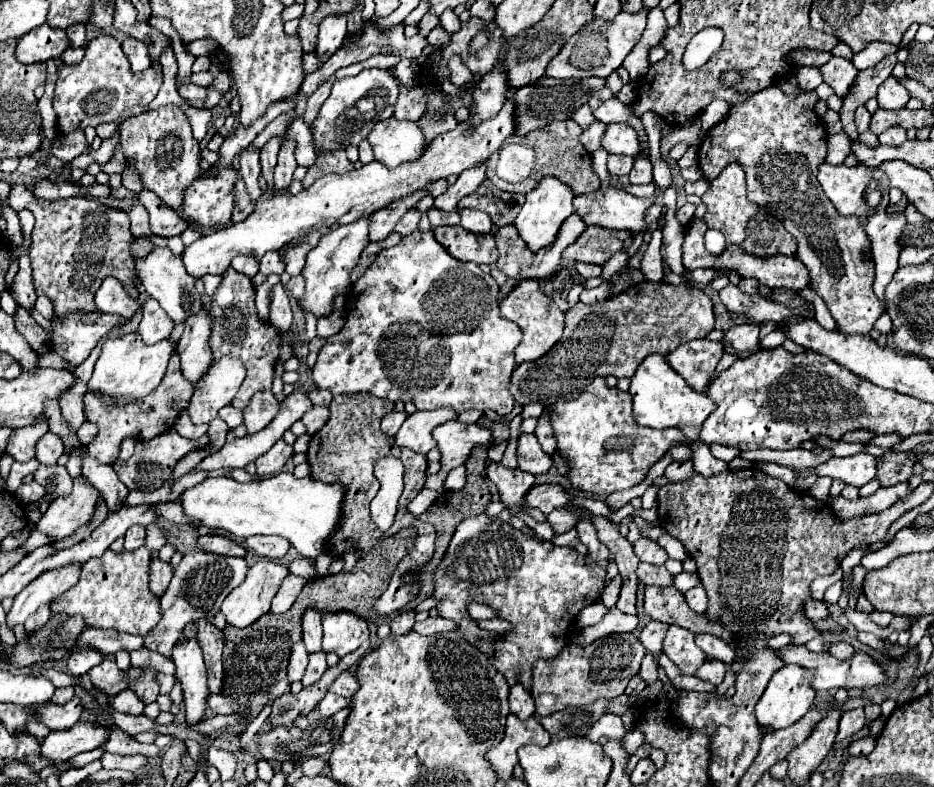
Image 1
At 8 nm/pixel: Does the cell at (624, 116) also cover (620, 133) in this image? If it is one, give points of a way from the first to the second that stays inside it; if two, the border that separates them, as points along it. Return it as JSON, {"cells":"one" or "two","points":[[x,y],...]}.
{"cells":"two","points":[[607,125],[626,123],[632,126],[637,132],[637,137],[641,143],[641,152]]}

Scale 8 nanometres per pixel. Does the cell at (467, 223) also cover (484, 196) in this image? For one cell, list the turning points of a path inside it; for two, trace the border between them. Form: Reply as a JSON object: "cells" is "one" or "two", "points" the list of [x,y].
{"cells":"two","points":[[458,210],[474,209],[486,212],[487,215],[490,215],[490,218],[493,222],[493,227],[495,229]]}

